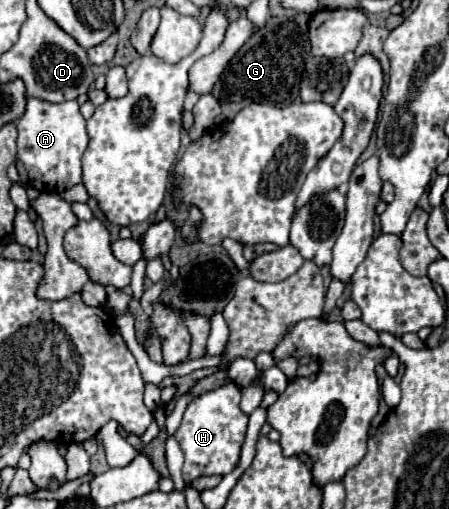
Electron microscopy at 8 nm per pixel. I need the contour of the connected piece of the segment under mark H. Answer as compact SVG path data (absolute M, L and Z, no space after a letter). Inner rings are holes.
M228 382L212 392L206 392L194 398L182 418L182 424L176 432L176 440L184 452L184 482L190 484L198 476L230 474L240 458L240 448L246 438L248 416L240 410L240 388L234 382Z

